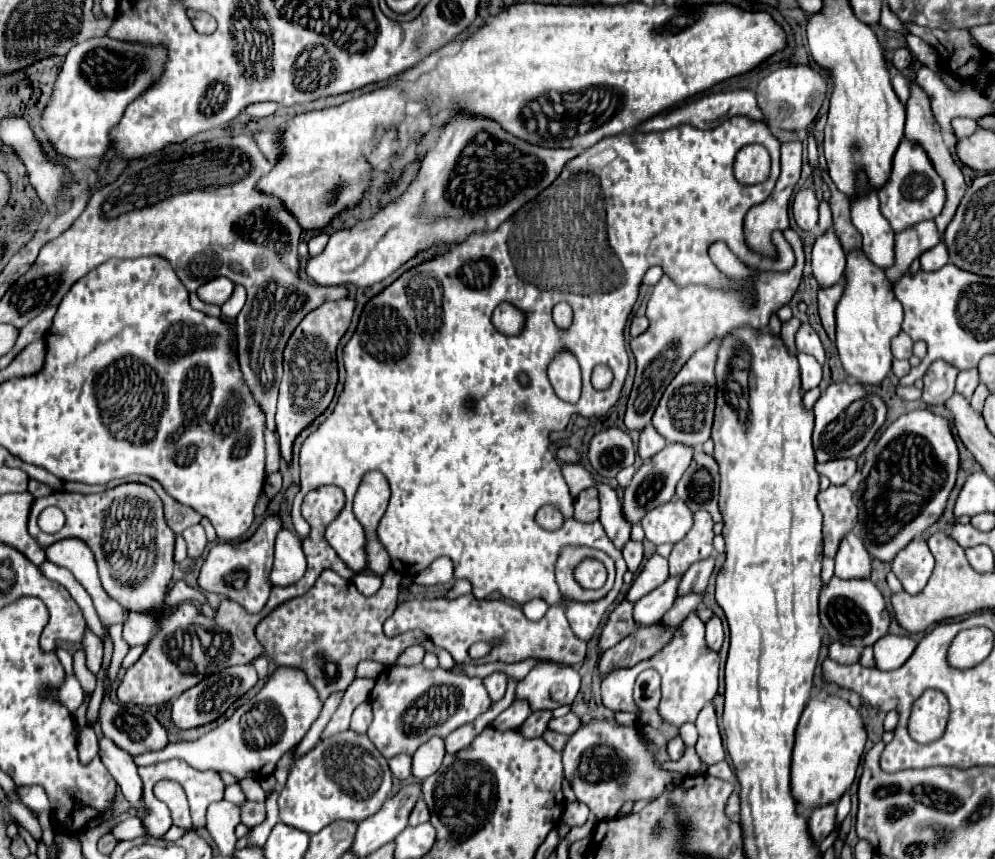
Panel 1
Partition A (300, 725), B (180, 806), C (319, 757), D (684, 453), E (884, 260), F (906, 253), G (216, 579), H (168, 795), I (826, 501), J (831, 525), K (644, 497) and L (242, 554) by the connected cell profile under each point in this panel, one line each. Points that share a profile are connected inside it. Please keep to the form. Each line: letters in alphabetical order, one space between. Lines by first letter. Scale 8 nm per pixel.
A
B H
C
D K
E
F
G L
I J

